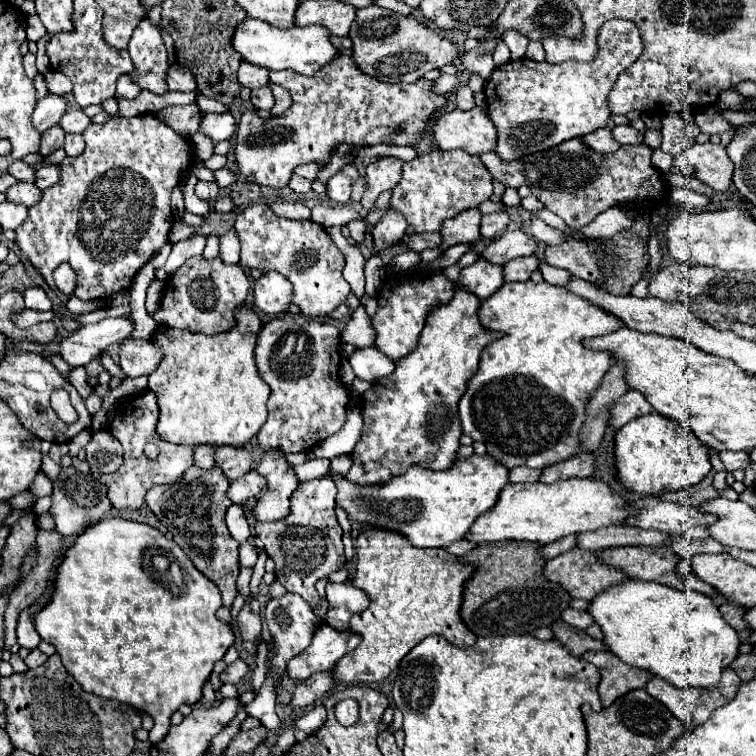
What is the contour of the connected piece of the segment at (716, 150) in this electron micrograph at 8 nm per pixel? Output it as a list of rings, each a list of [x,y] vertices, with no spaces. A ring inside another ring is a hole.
[[[706,142],[706,144],[694,144],[690,146],[688,150],[684,150],[678,158],[676,158],[676,166],[682,168],[682,172],[688,172],[688,170],[694,170],[694,176],[708,184],[710,188],[714,188],[716,192],[726,192],[730,186],[732,186],[732,174],[734,174],[734,164],[726,152],[726,148],[722,144],[712,144],[712,142]]]

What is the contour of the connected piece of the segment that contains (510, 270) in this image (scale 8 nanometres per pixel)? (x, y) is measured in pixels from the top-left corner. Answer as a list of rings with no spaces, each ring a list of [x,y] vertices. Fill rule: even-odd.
[[[522,256],[516,260],[510,260],[504,264],[504,278],[506,282],[524,282],[530,278],[534,270],[538,270],[538,258],[536,256]]]

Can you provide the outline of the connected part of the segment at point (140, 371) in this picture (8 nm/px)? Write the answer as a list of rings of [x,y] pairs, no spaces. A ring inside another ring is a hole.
[[[124,340],[120,344],[120,368],[128,378],[150,376],[164,360],[164,354],[152,344],[152,340]]]

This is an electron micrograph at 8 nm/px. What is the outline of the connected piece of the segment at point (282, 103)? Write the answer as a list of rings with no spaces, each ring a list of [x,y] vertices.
[[[270,84],[270,88],[272,88],[274,96],[276,96],[276,104],[274,104],[274,108],[270,110],[270,114],[272,114],[272,116],[278,116],[278,114],[282,114],[284,110],[288,110],[288,106],[292,106],[292,100],[290,100],[290,94],[288,94],[282,86]]]

